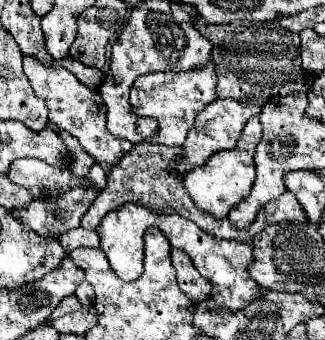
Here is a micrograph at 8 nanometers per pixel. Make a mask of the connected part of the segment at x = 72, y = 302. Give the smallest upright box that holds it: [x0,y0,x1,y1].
[50,295,82,319]

